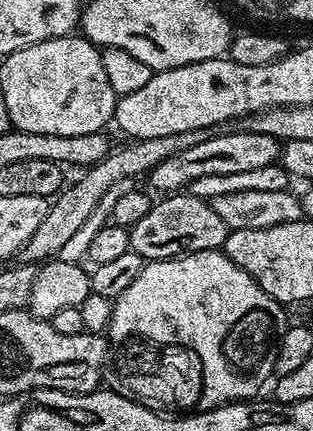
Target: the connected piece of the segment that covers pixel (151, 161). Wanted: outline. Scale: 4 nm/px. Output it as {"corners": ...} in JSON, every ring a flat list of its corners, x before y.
{"corners":[[215,124,209,128,186,130,182,134,166,134,166,138,132,140,131,142,124,142,128,144,122,145,121,148,116,149,115,147,102,162,83,169,77,175,80,177,73,184,71,181,67,186,60,189,58,195,48,205,48,213,42,222,42,226,38,226,38,230,34,230,30,242,24,244,23,259,28,262,45,262,59,257,62,246,66,246,68,239,81,228,82,222,86,222,86,218,90,218,90,210,94,210,94,206,98,206,98,198,102,198,102,194,106,194,106,190,114,182,132,180,137,178,136,176,142,175,143,172,144,175,151,173,152,169,166,158,170,158,190,146,198,146,198,142,206,142,210,138,219,136,221,131,221,125]]}

